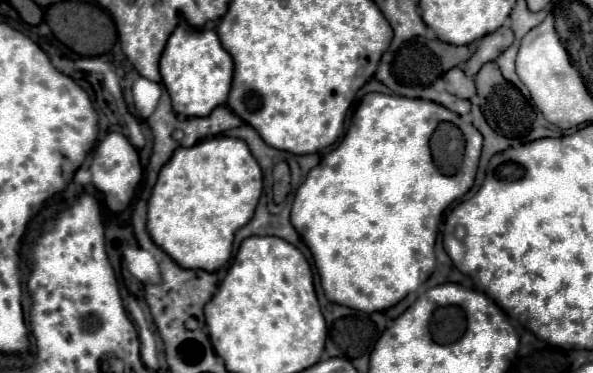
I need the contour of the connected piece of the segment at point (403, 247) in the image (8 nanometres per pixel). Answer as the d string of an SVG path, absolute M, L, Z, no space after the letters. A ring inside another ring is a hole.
M367 93L361 99L341 145L325 155L319 167L309 171L305 183L297 189L291 207L291 223L313 253L329 301L363 313L385 311L427 281L435 269L433 247L441 215L453 201L461 199L473 187L481 145L481 133L439 103L385 93ZM441 121L455 123L465 135L465 159L461 169L451 177L439 175L429 153L431 131L435 131L435 125Z

